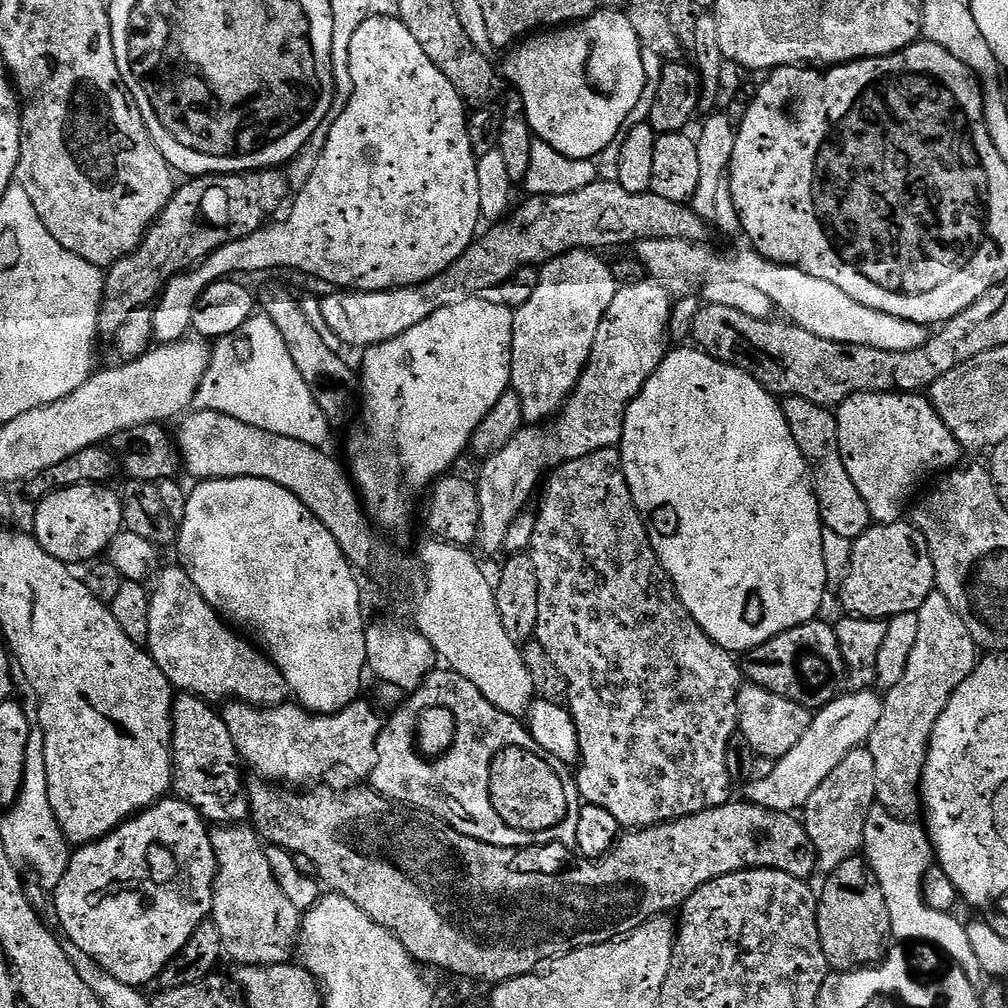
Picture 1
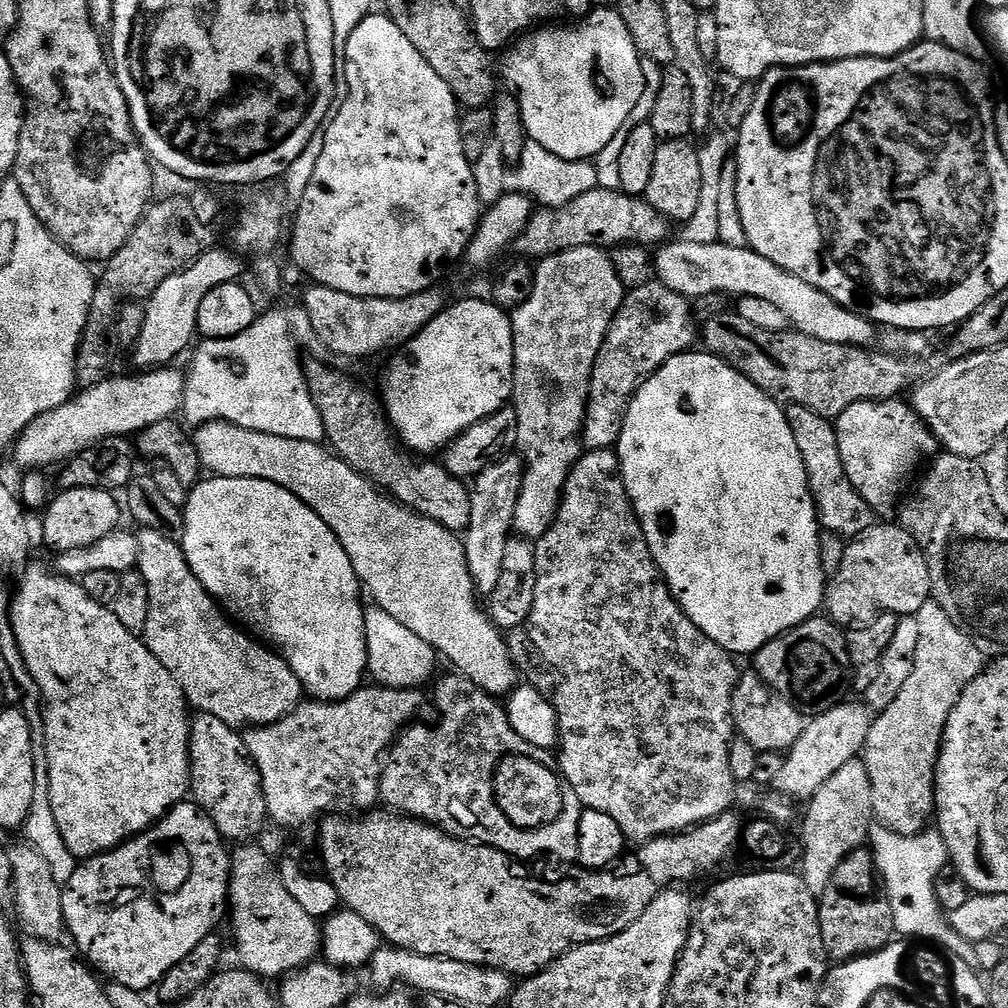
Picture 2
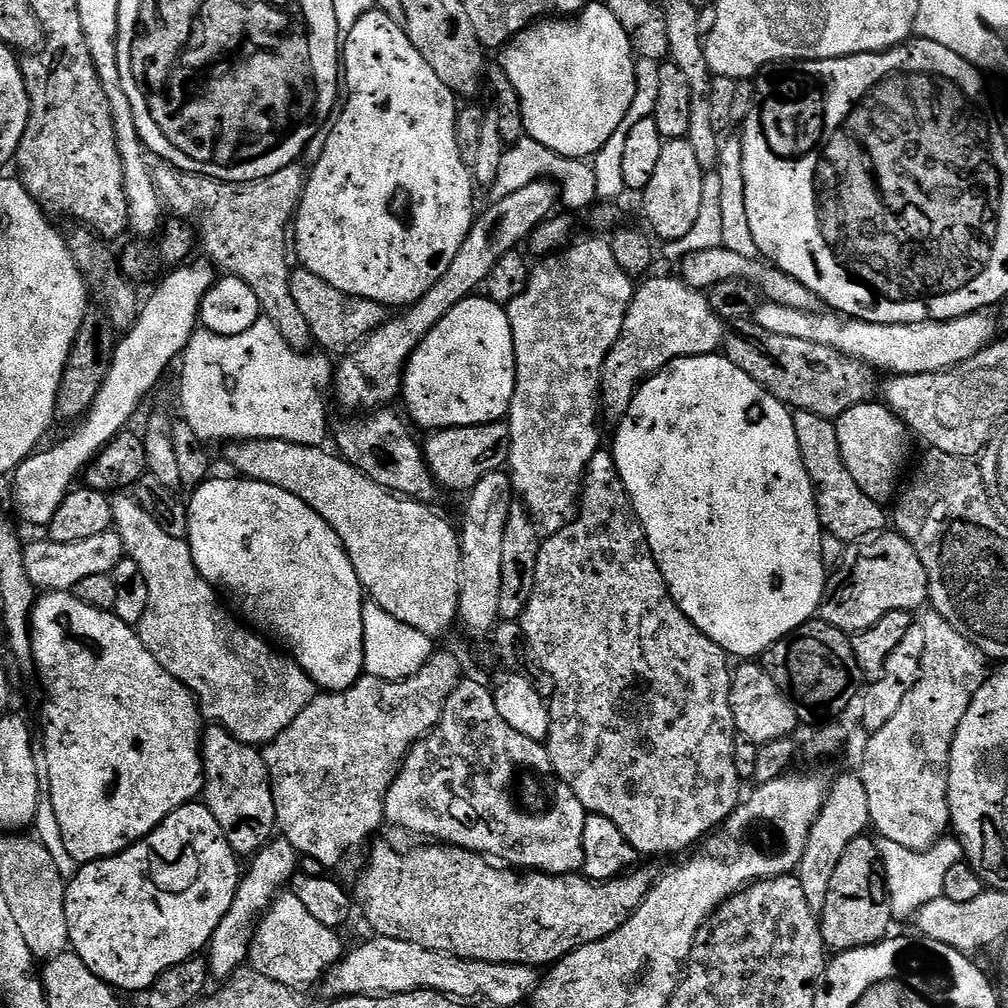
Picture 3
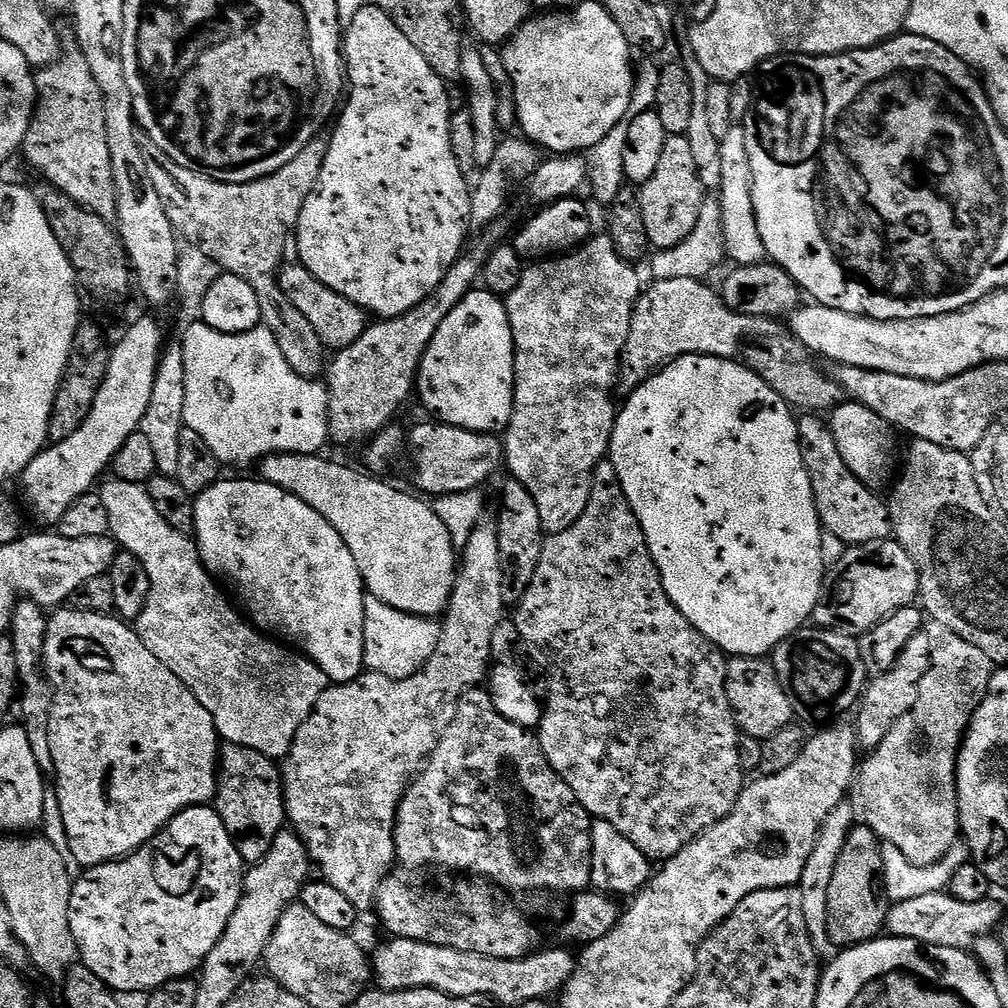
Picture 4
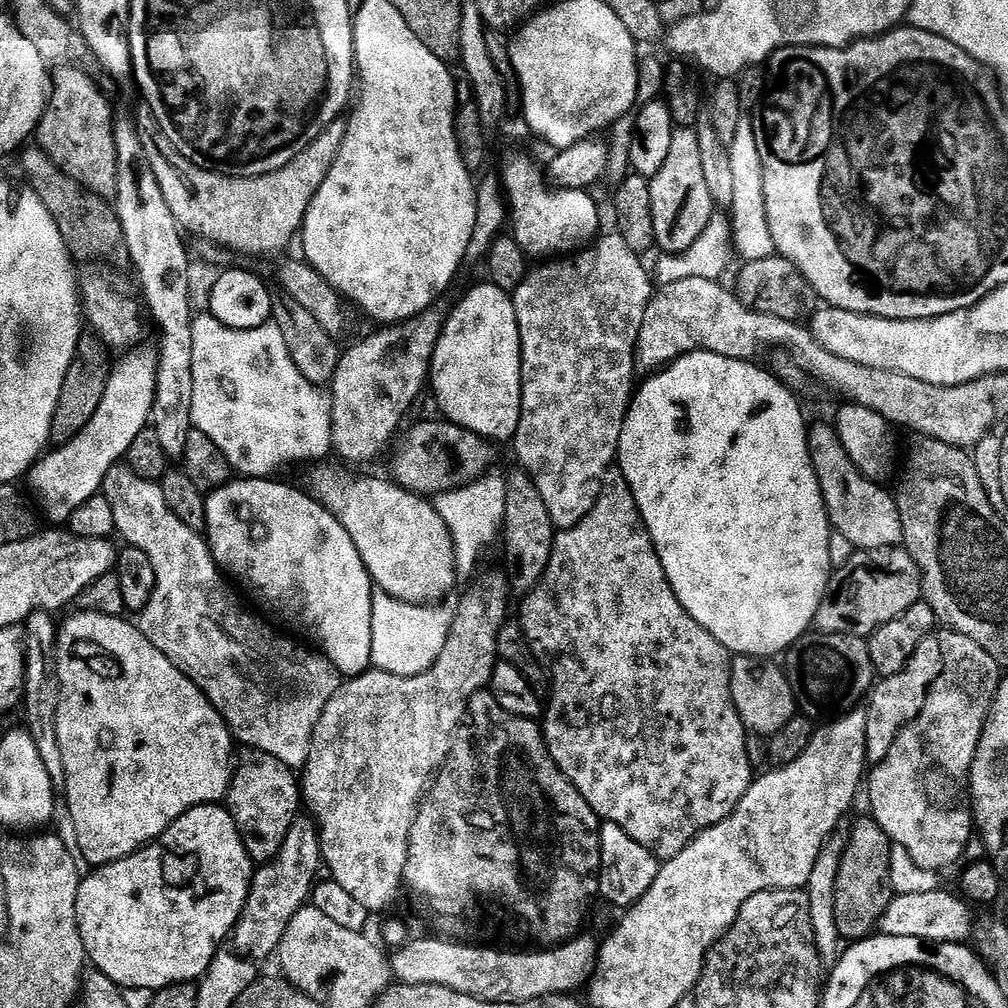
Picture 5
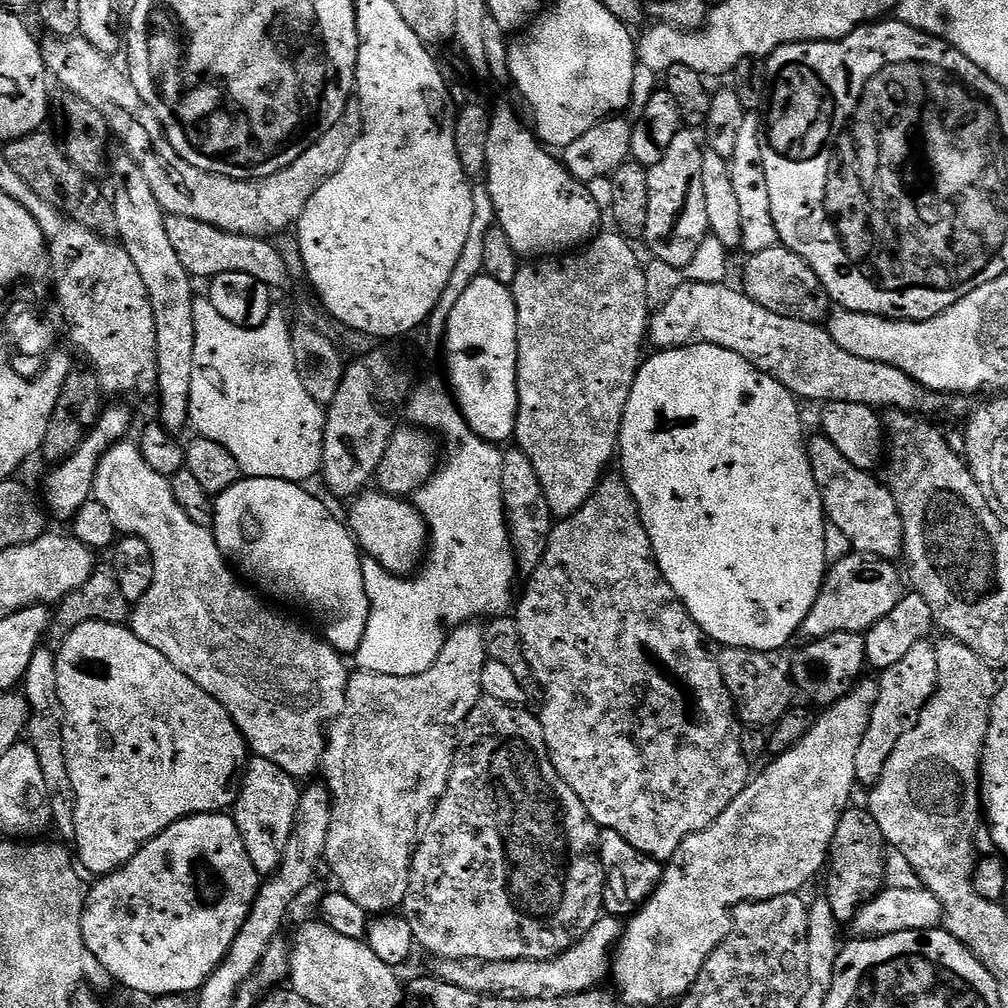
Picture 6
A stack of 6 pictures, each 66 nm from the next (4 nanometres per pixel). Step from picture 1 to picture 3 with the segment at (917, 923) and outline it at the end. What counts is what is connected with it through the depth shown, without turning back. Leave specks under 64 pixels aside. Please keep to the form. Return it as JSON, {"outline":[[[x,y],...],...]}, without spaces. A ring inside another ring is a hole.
{"outline":[[[952,834],[941,836],[940,841],[924,852],[908,850],[906,846],[898,846],[898,842],[890,842],[890,838],[881,835],[875,837],[875,842],[884,863],[884,881],[888,883],[888,900],[892,903],[892,914],[896,918],[915,917],[916,911],[926,906],[926,902],[942,896],[944,894],[942,886],[950,866],[964,860],[964,848]]]}

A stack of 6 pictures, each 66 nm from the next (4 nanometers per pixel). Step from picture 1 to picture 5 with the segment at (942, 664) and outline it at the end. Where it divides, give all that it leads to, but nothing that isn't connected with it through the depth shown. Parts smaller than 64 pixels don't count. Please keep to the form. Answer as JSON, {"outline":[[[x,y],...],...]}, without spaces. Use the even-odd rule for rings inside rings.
{"outline":[[[994,658],[988,660],[988,688],[980,690],[980,696],[978,696],[978,690],[974,690],[972,694],[972,710],[958,710],[956,702],[958,698],[950,698],[944,690],[932,690],[929,692],[926,702],[922,706],[922,710],[918,714],[918,718],[914,722],[910,722],[904,729],[898,734],[898,738],[894,738],[894,746],[890,746],[890,754],[886,754],[886,758],[881,764],[875,765],[867,773],[866,776],[866,792],[868,788],[868,804],[872,807],[870,816],[876,820],[878,826],[887,834],[892,844],[902,846],[910,854],[910,858],[914,858],[914,862],[918,862],[918,866],[922,866],[926,870],[935,872],[937,874],[943,873],[943,868],[952,868],[960,859],[964,856],[964,851],[968,848],[968,839],[973,839],[974,836],[974,821],[972,819],[972,798],[970,795],[970,789],[968,787],[968,775],[972,769],[972,763],[974,762],[974,754],[978,750],[978,742],[982,738],[982,730],[984,724],[988,721],[988,712],[992,708],[992,699],[996,697],[996,688],[1000,685],[1002,679],[1002,669],[1000,665],[994,662]]]}

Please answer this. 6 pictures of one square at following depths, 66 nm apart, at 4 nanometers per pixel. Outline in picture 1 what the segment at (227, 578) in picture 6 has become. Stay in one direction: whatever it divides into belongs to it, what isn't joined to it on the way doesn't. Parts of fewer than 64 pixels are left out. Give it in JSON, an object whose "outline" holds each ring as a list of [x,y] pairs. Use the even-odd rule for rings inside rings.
{"outline":[[[163,568],[159,569],[155,577],[156,592],[154,588],[151,593],[150,634],[146,641],[146,651],[154,658],[158,670],[166,674],[173,689],[184,694],[201,696],[209,702],[243,702],[266,708],[275,708],[276,705],[285,703],[290,696],[288,682],[272,657],[261,651],[255,643],[245,639],[239,631],[229,627],[220,613],[210,607],[206,598],[202,598],[198,586],[194,586],[183,568]]]}

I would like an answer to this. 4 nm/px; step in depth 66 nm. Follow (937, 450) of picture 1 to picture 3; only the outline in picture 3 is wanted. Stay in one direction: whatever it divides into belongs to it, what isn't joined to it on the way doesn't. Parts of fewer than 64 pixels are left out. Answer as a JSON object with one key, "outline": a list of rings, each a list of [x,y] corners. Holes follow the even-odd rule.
{"outline":[[[865,402],[843,412],[834,423],[838,446],[842,450],[842,462],[846,462],[850,478],[854,478],[854,482],[858,482],[858,486],[862,486],[862,491],[870,494],[870,498],[881,502],[891,501],[897,495],[901,483],[900,471],[908,460],[910,430],[904,421],[898,419],[883,402]]]}

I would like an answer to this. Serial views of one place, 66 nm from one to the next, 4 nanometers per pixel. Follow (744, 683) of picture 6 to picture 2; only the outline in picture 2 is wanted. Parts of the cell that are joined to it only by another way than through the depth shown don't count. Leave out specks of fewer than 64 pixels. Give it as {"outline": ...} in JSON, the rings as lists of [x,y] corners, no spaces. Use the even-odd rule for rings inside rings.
{"outline":[[[749,674],[741,675],[736,681],[732,695],[732,722],[738,735],[746,738],[756,752],[784,754],[796,745],[798,738],[802,738],[806,716],[791,700],[779,696],[761,676]]]}

